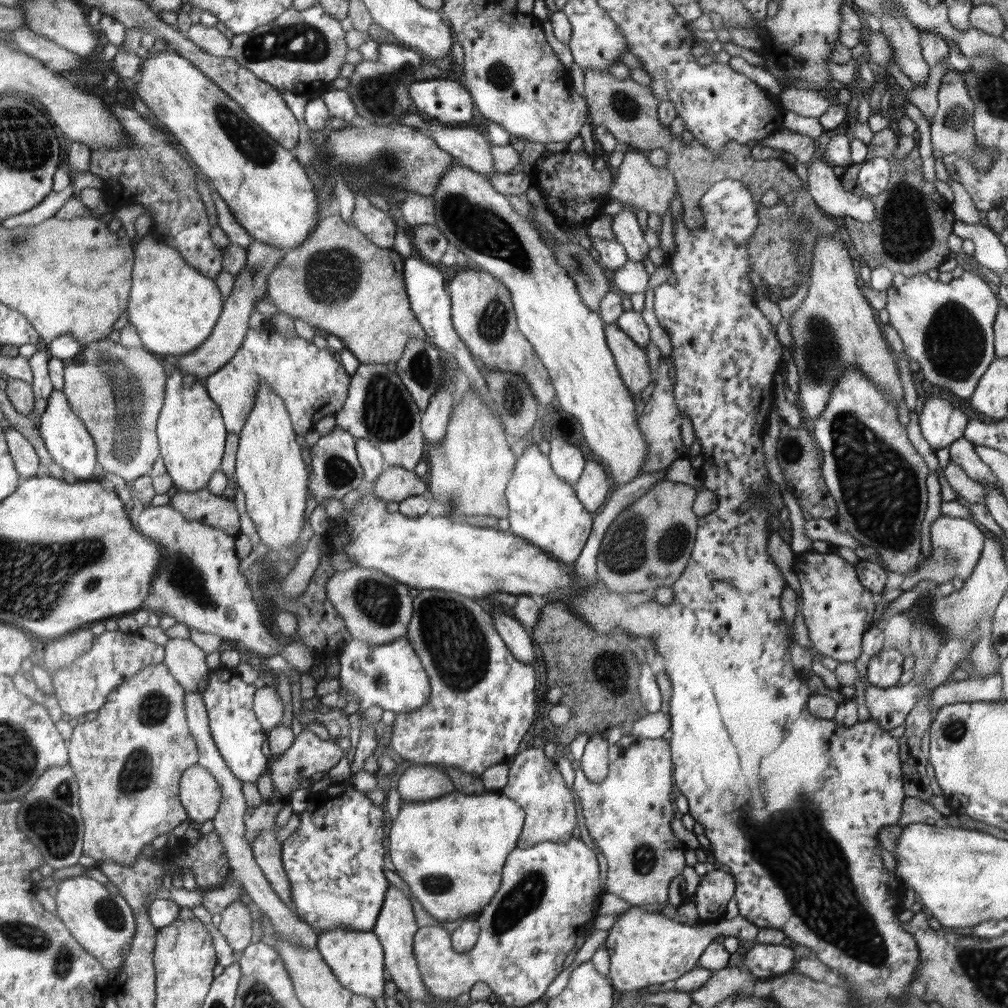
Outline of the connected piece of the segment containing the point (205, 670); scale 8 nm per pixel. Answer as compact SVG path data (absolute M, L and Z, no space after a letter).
M169 638L163 647L163 663L168 667L170 674L185 692L202 697L211 670L206 663L207 654L190 639Z

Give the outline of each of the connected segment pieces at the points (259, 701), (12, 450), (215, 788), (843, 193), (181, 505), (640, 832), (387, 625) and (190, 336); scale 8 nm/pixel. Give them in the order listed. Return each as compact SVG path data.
M262 687L254 692L253 706L258 722L267 732L280 725L284 716L282 701L275 687Z
M11 424L4 426L3 432L9 454L21 480L37 476L41 464L32 444Z
M197 762L184 769L180 777L179 800L191 820L205 823L216 815L221 789L212 774Z
M812 160L807 173L809 193L827 216L839 222L846 215L856 220L860 218L860 222L864 224L874 222L872 202L864 200L862 194L854 196L852 192L848 192L842 186L832 166L822 160Z
M207 488L196 492L177 490L170 496L170 505L186 520L196 520L214 528L220 528L236 537L240 533L240 515L234 500L216 496Z
M662 737L637 738L609 764L609 773L601 784L588 781L578 763L573 769L574 789L582 801L586 828L607 860L605 892L616 894L632 907L665 904L672 878L684 870L688 850L674 836L670 825L675 818L675 806L670 798L674 784L671 743Z
M362 567L334 570L325 588L328 600L344 620L346 630L354 640L364 640L368 644L382 646L407 636L408 623L412 620L413 598L408 587L389 578L384 572Z
M146 235L134 244L134 270L127 306L129 322L136 327L143 349L151 353L185 355L211 336L223 312L223 298L210 279L188 265L184 257L164 240Z

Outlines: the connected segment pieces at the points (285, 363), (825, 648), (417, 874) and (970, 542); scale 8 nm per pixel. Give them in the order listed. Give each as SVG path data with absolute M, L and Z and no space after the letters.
M271 322L262 328L248 328L242 345L231 360L216 373L208 376L206 390L218 405L227 433L241 434L254 408L260 384L268 384L282 398L290 416L295 435L305 436L324 417L334 417L348 394L351 377L330 350L316 348L300 336L283 336Z
M814 549L795 554L793 561L794 574L802 587L801 612L810 644L821 655L831 656L838 662L854 663L857 658L863 658L863 636L872 626L876 604L872 594L860 584L855 565L836 552L820 553Z
M486 790L482 795L466 795L453 791L423 802L402 802L398 818L391 822L390 862L398 876L405 880L422 908L441 922L455 922L466 915L478 915L500 889L504 863L522 832L525 813L519 804L509 800L500 790Z
M941 514L932 522L930 534L932 546L930 555L923 558L920 567L909 577L900 578L900 576L896 576L896 578L894 578L894 571L892 572L892 569L889 569L886 577L886 590L896 589L896 586L899 586L903 592L906 592L914 588L917 583L920 583L920 580L930 580L929 582L939 586L951 582L952 579L967 581L968 578L970 578L984 546L985 537L980 531L978 523L973 523L964 518L950 517Z

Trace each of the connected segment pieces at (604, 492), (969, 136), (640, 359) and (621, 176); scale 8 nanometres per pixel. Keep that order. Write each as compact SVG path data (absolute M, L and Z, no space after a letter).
M595 460L587 461L578 482L573 486L578 500L589 513L593 514L606 502L612 486L604 465Z
M953 68L948 70L942 78L937 95L936 113L930 124L933 150L940 150L945 157L957 157L959 160L972 162L978 172L988 172L994 162L1001 160L1002 154L998 154L996 149L980 148L976 143L974 104L967 93L962 74Z
M616 323L605 324L605 336L624 385L632 394L642 392L652 376L645 350L639 348Z
M625 147L624 159L615 170L615 180L608 196L612 200L618 200L633 210L646 210L648 214L657 214L659 217L665 216L670 210L670 202L676 196L678 185L673 178L673 174L667 167L655 167L638 150L631 150Z

